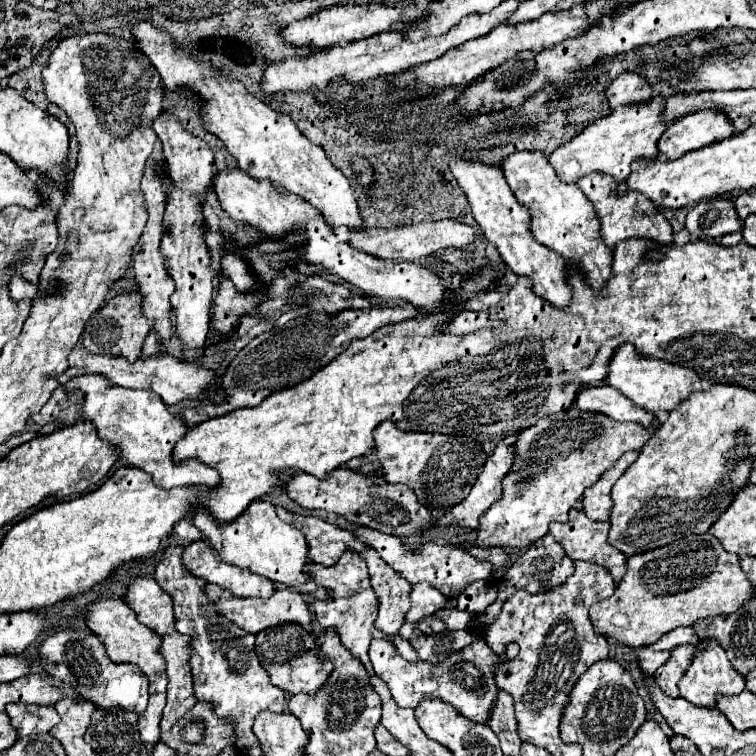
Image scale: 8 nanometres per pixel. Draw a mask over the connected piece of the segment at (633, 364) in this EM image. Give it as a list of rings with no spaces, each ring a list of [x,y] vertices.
[[[620,344],[610,362],[608,362],[608,376],[604,380],[608,386],[620,390],[626,398],[630,398],[636,406],[646,408],[648,412],[670,412],[674,410],[682,400],[686,400],[692,392],[698,392],[702,388],[700,378],[696,372],[690,372],[690,368],[670,364],[664,360],[642,356],[634,344]]]

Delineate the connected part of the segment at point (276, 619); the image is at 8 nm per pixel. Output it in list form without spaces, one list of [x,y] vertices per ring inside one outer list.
[[[206,584],[204,586],[204,594],[208,596],[208,600],[216,606],[216,612],[226,616],[230,622],[234,622],[236,626],[244,628],[246,632],[250,634],[258,634],[260,630],[264,628],[270,628],[270,626],[278,626],[278,624],[284,624],[284,622],[298,622],[302,624],[308,632],[312,632],[312,626],[310,626],[310,612],[308,612],[308,604],[304,600],[304,596],[300,592],[292,592],[288,588],[278,588],[274,590],[274,594],[266,600],[262,598],[236,598],[232,596],[230,592],[218,588],[216,584]]]

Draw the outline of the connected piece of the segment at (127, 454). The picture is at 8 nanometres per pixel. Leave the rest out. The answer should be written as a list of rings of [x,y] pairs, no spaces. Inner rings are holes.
[[[98,374],[76,376],[68,380],[62,388],[68,394],[70,392],[84,394],[84,400],[78,408],[80,418],[90,420],[96,426],[98,436],[106,444],[110,444],[114,450],[118,450],[118,456],[126,460],[130,466],[136,466],[148,472],[156,486],[172,488],[182,484],[202,484],[202,486],[218,484],[220,480],[218,472],[214,472],[214,468],[206,468],[198,460],[188,460],[182,464],[172,462],[172,448],[184,436],[186,424],[182,424],[178,416],[170,414],[162,398],[154,396],[154,392],[124,390],[118,386],[110,386],[110,380]]]

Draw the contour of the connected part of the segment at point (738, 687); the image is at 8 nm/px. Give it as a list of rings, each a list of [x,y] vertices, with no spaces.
[[[706,642],[706,644],[698,644],[696,646],[694,660],[692,660],[690,668],[686,670],[686,674],[682,676],[682,680],[678,682],[678,688],[680,688],[680,696],[684,700],[692,702],[694,706],[714,708],[718,694],[738,696],[744,690],[744,678],[738,676],[738,672],[730,666],[730,662],[728,662],[726,652],[724,652],[722,646],[718,646],[714,642]]]

